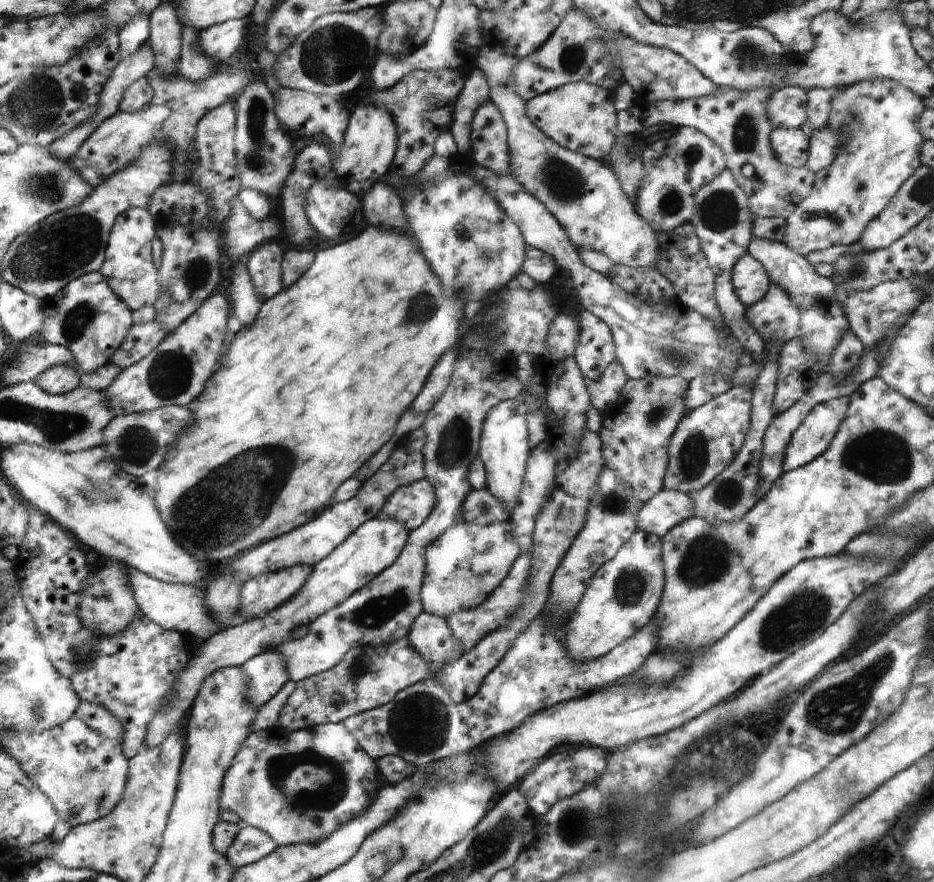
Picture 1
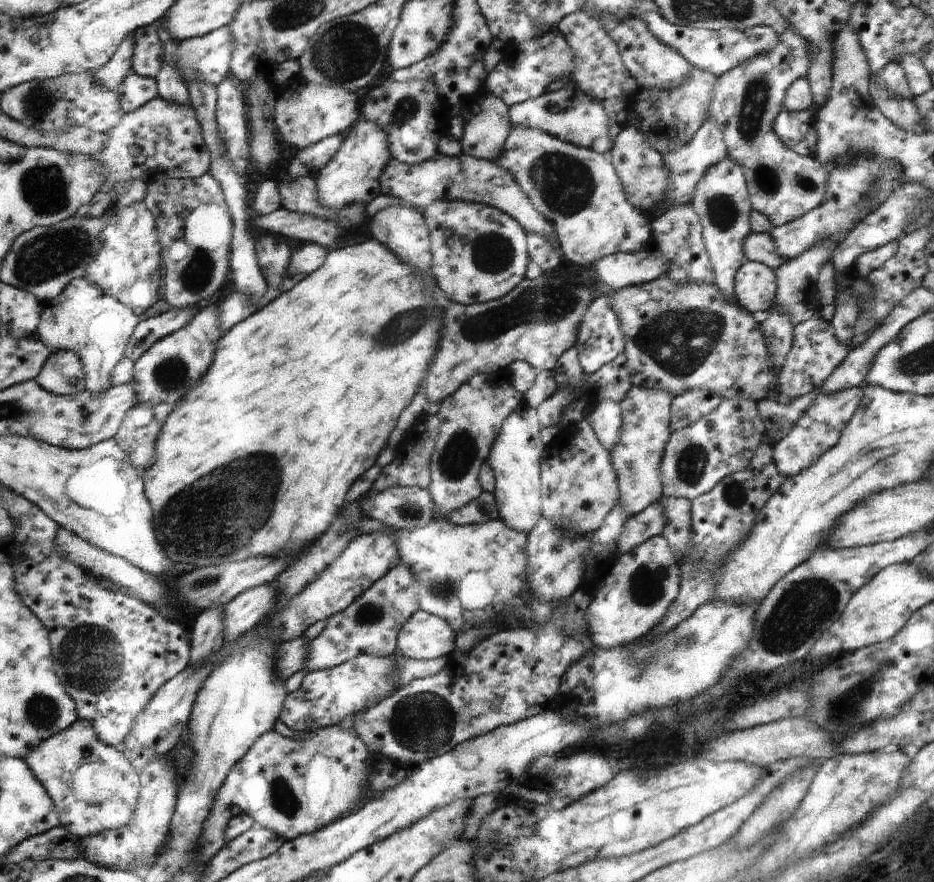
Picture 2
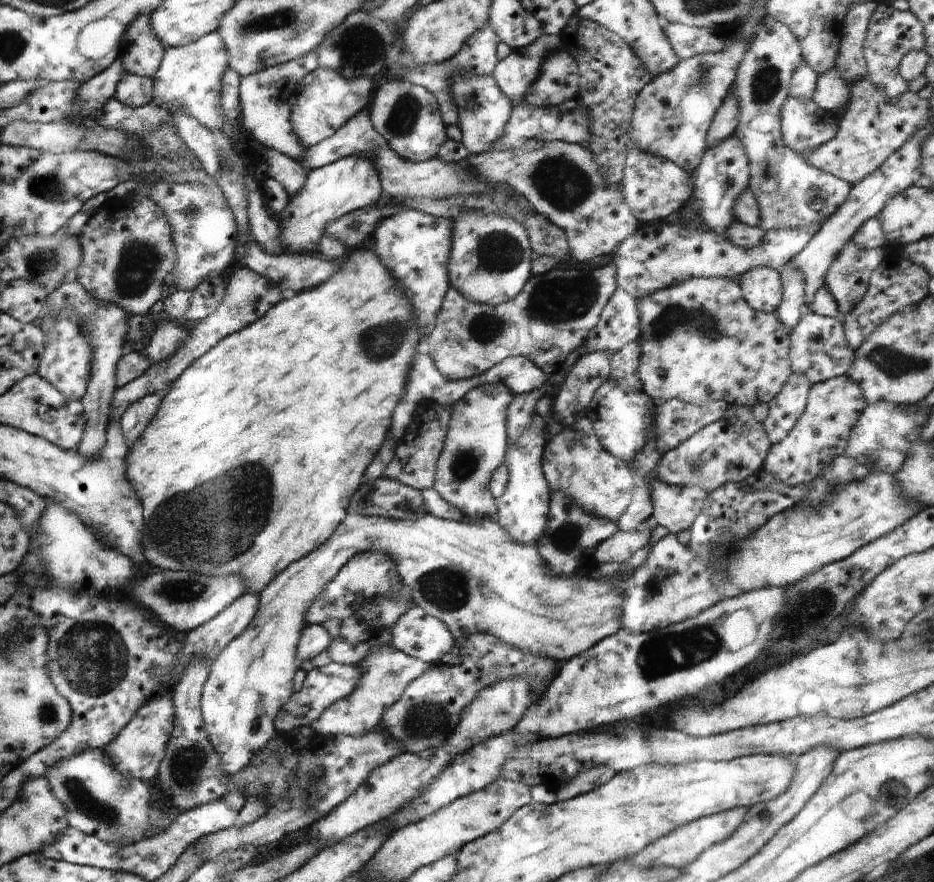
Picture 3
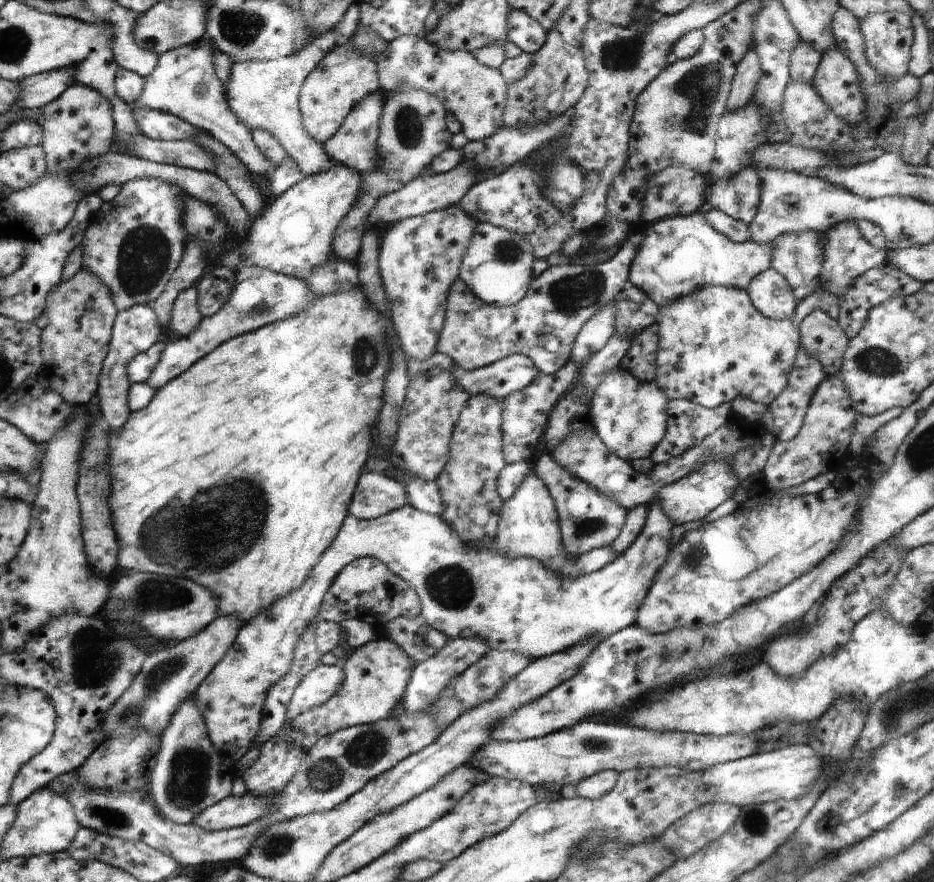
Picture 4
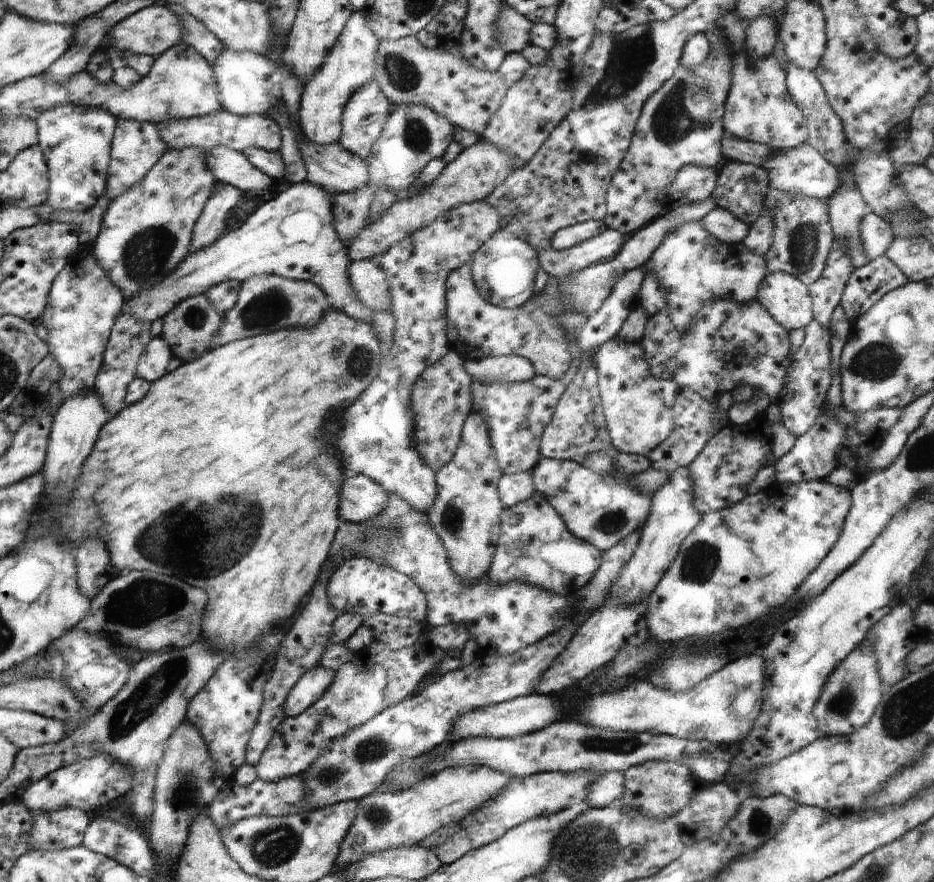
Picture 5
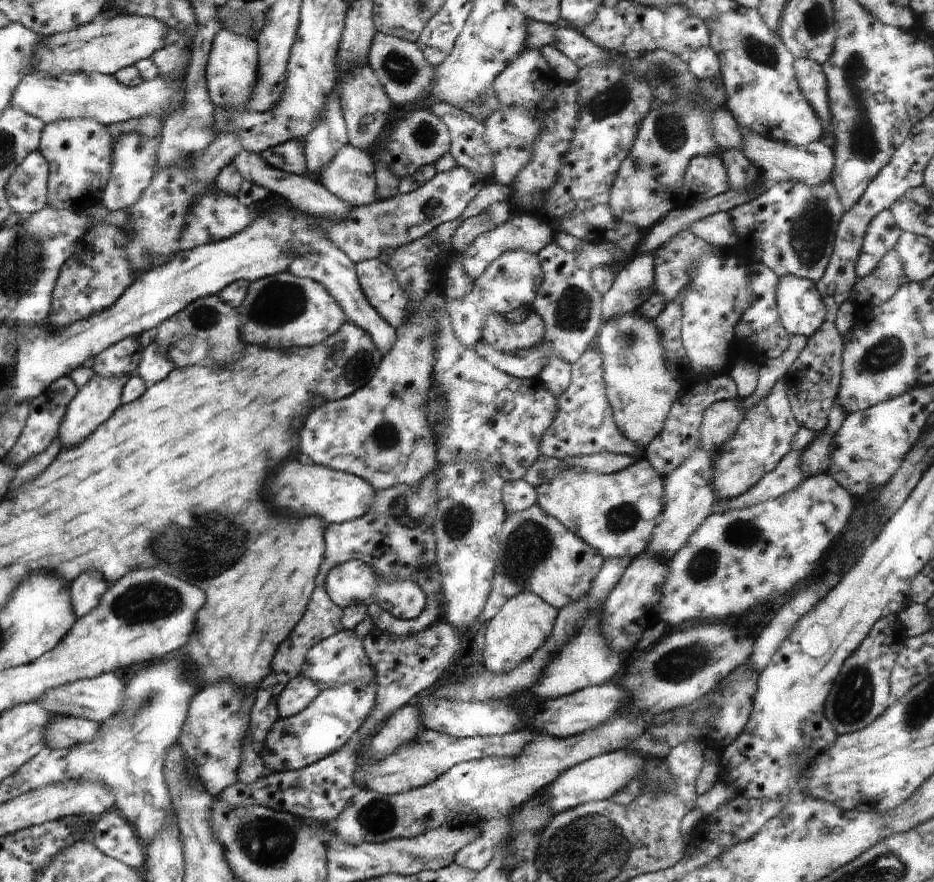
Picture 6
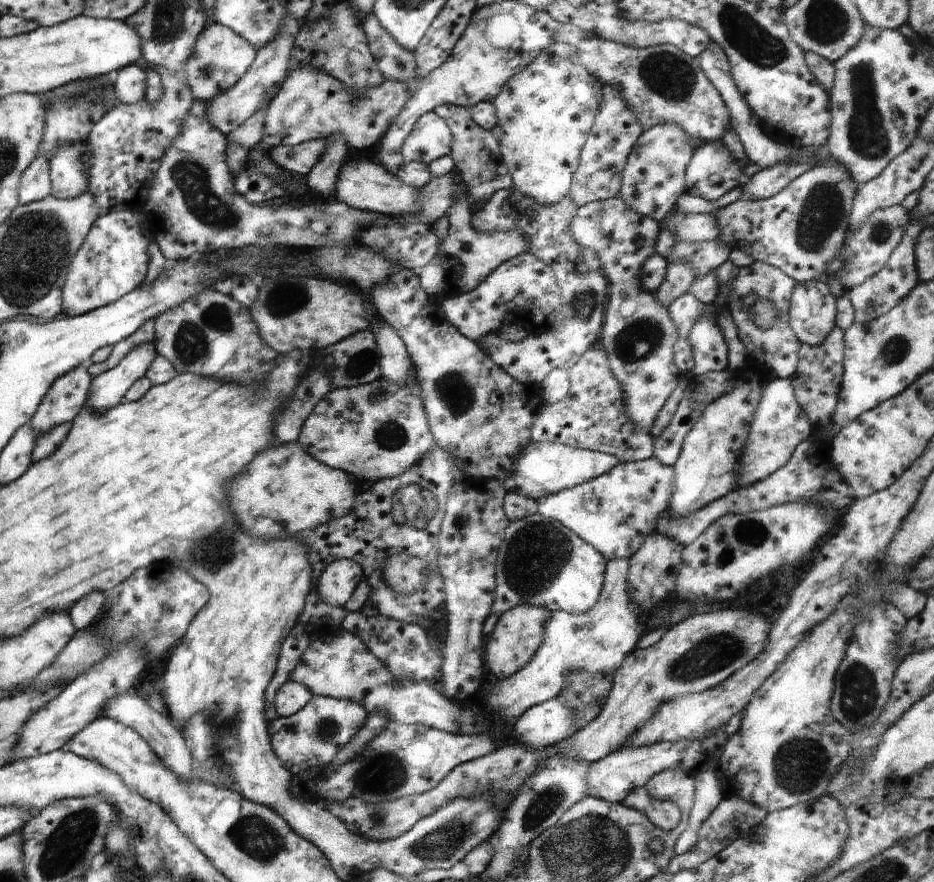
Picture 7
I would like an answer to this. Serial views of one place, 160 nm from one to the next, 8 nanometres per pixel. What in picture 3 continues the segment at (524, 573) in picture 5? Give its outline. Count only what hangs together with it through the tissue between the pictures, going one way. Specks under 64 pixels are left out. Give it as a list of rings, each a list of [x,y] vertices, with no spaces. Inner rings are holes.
[[[534,415],[534,424],[523,432],[517,440],[508,445],[504,467],[508,470],[509,479],[505,491],[495,497],[497,523],[515,541],[538,548],[541,545],[549,521],[551,488],[541,469],[541,460],[545,449],[545,418]],[[655,518],[645,520],[635,531],[616,531],[610,538],[601,542],[596,562],[622,563],[632,556],[639,548],[647,544],[655,528]]]

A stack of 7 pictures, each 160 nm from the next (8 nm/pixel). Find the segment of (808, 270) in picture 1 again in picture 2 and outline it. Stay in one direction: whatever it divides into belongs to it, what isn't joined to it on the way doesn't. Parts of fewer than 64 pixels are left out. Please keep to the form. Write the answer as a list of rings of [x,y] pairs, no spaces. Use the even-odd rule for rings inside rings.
[[[750,233],[743,240],[742,248],[745,260],[764,263],[773,270],[784,262],[770,233]]]

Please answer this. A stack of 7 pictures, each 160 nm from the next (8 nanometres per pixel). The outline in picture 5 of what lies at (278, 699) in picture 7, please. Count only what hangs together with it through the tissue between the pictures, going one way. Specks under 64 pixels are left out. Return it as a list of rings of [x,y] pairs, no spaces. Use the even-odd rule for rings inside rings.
[[[316,666],[305,672],[292,687],[283,709],[286,717],[295,717],[312,707],[333,684],[336,672]]]

